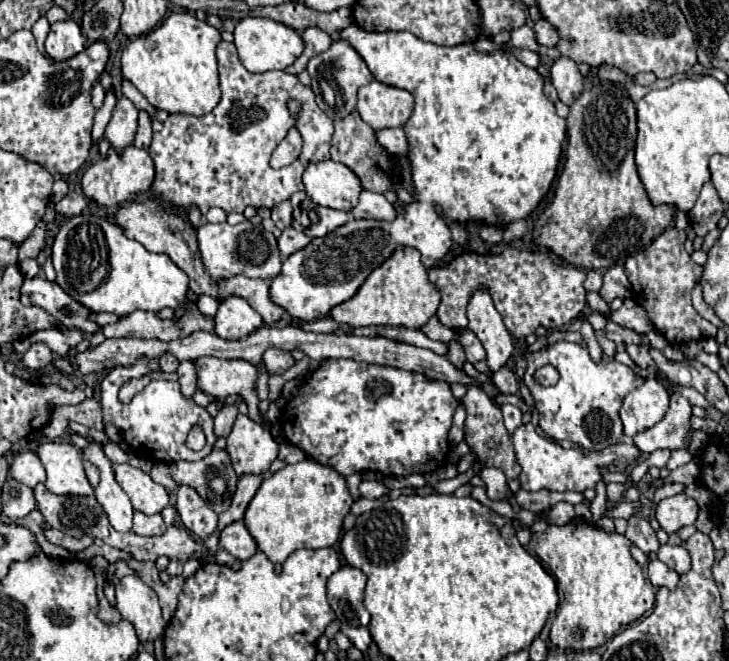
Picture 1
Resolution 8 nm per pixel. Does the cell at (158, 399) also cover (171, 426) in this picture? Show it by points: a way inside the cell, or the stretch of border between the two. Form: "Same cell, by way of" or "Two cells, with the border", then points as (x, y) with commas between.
Same cell, by way of (157, 415)

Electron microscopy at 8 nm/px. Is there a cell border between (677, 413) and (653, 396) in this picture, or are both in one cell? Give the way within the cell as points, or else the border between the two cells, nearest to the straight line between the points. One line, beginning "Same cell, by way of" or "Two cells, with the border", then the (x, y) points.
Two cells, with the border (633, 437), (638, 432), (652, 428), (652, 426), (655, 426), (664, 418), (669, 408), (670, 393)

